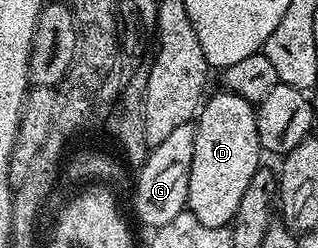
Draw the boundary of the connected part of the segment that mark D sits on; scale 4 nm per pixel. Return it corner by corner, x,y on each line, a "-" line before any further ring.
219,92
207,99
198,111
195,119
196,135
194,136
194,160
190,160
190,176
188,177
187,213
198,216
200,226
228,226
238,212
238,204
242,204
242,196
246,193
246,184
254,176
256,170
261,169
262,149
258,138
258,124
256,123
257,107
242,96

